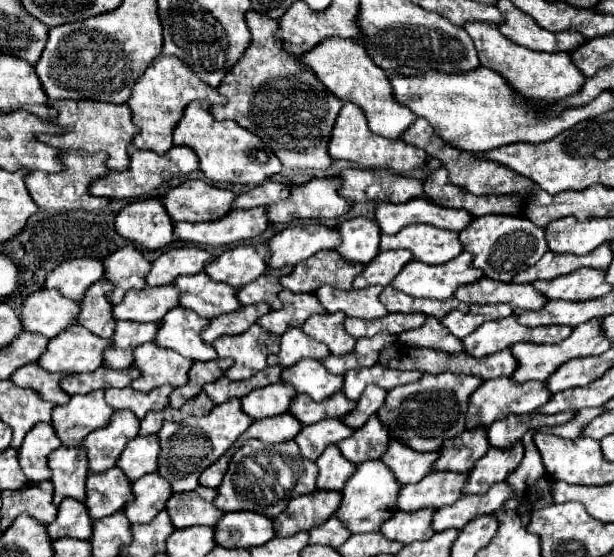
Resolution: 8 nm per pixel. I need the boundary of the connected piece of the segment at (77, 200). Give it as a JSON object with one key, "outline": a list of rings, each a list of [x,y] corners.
{"outline":[[[67,149],[61,153],[61,163],[65,165],[63,171],[59,173],[43,173],[43,171],[31,171],[25,177],[25,185],[29,189],[31,199],[35,201],[35,205],[39,209],[53,209],[53,211],[71,211],[71,209],[87,209],[87,211],[95,211],[107,205],[107,199],[103,197],[93,197],[89,195],[87,187],[91,183],[91,179],[97,179],[101,175],[107,173],[105,167],[105,157],[103,153],[89,154],[87,152],[78,152],[73,149]]]}

